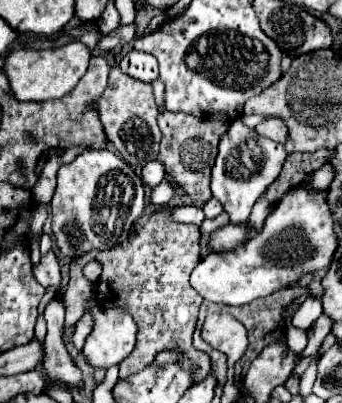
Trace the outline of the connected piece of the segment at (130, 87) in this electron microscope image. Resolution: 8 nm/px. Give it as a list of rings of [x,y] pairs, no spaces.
[[[114,66],[108,76],[108,88],[106,88],[104,96],[98,100],[96,108],[100,112],[100,122],[104,126],[108,142],[118,150],[118,154],[128,164],[132,164],[132,168],[134,168],[134,164],[144,164],[144,162],[156,160],[162,136],[160,136],[158,122],[156,122],[158,106],[154,102],[152,84],[134,80],[134,78],[126,76],[118,66]]]

